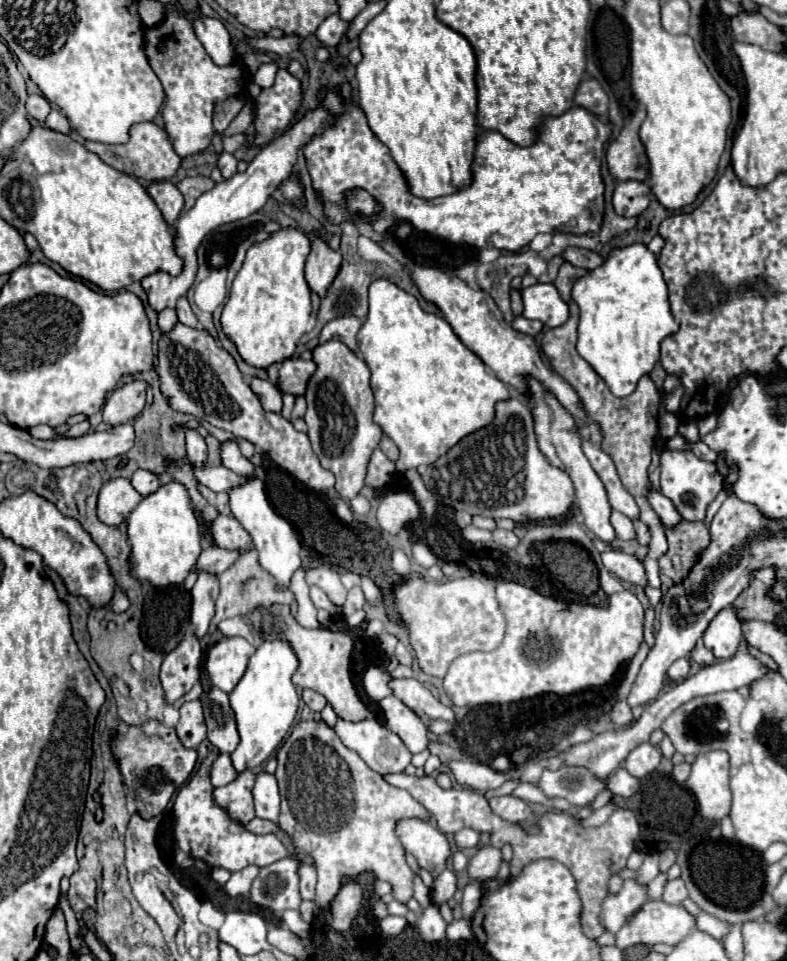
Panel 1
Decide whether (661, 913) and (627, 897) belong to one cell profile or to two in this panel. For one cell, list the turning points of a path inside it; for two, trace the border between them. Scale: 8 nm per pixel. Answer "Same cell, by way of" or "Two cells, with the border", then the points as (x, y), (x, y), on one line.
Two cells, with the border (615, 935), (623, 927), (623, 924), (650, 899)

